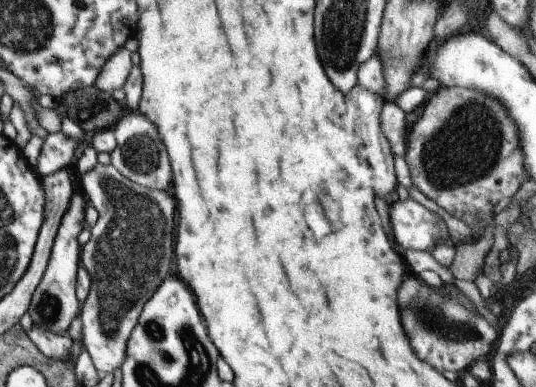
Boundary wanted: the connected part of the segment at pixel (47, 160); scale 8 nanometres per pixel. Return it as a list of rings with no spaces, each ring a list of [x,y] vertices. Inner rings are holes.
[[[63,131],[49,133],[44,139],[39,160],[37,160],[37,172],[45,177],[59,168],[69,168],[79,142],[66,136]]]

